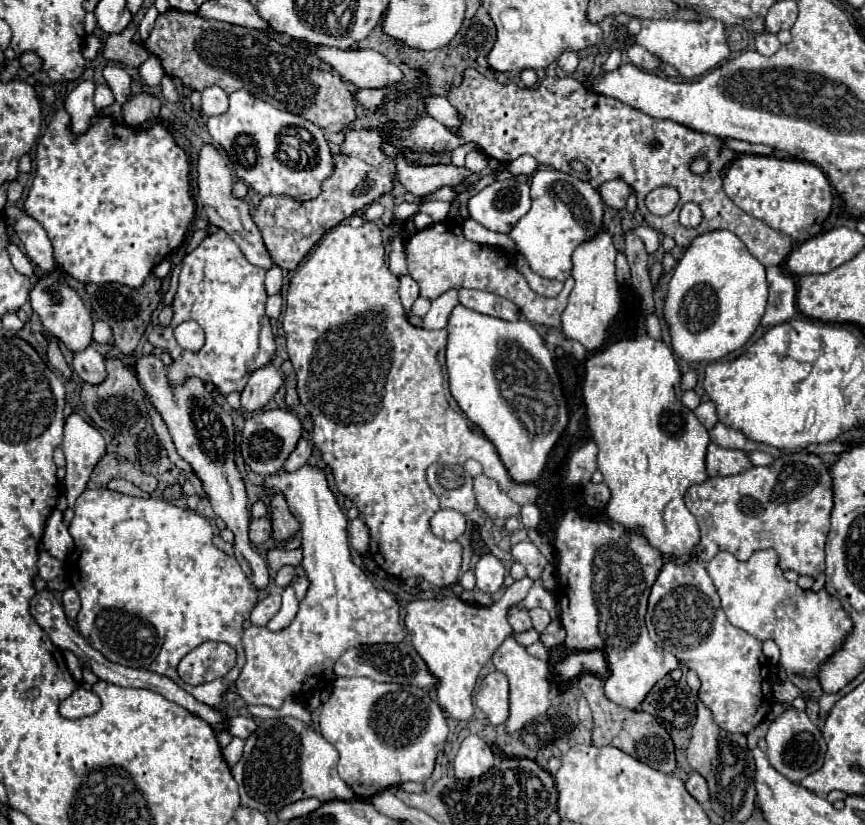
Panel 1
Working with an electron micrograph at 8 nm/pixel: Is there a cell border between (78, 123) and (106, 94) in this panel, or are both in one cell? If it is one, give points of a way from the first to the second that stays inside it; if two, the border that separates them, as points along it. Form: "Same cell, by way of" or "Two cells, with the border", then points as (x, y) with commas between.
Two cells, with the border (95, 86), (93, 102), (96, 106), (96, 109), (99, 110)

